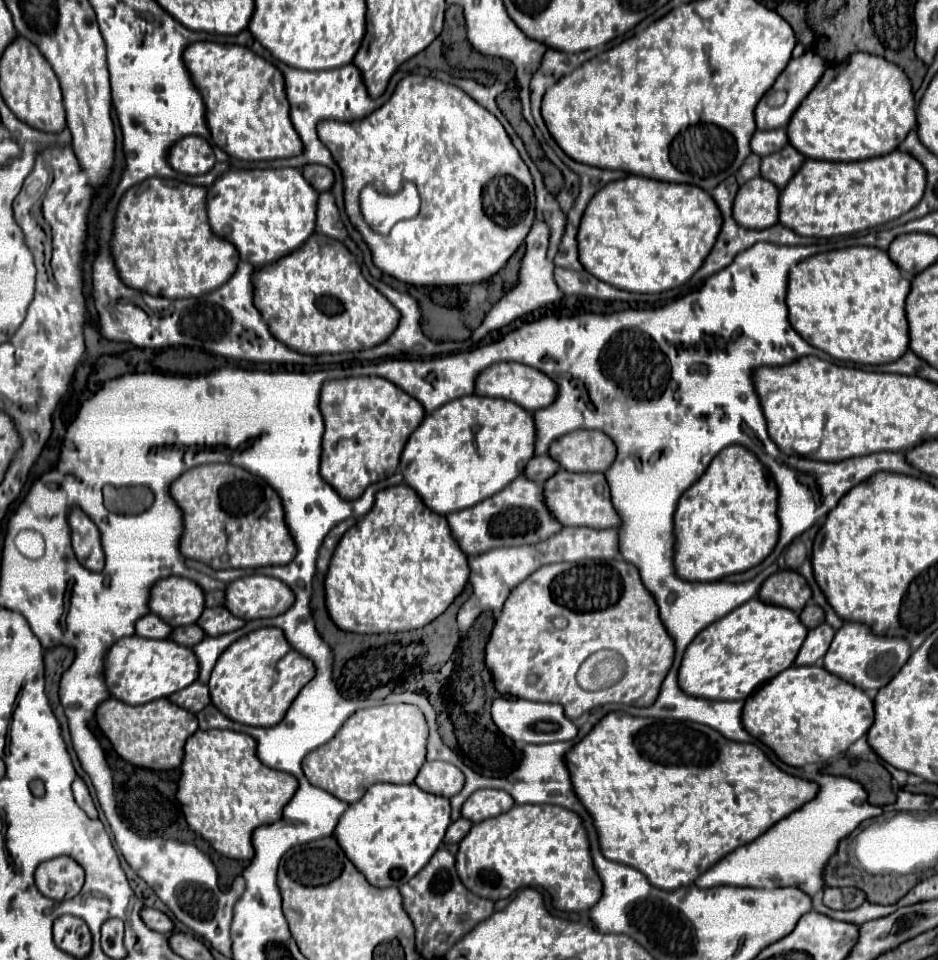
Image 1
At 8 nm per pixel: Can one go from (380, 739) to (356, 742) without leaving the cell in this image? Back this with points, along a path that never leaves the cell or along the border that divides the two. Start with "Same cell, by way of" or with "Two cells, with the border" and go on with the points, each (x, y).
Same cell, by way of (365, 739)

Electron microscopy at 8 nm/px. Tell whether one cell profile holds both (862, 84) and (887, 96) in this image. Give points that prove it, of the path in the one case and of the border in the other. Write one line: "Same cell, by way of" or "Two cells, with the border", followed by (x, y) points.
Same cell, by way of (872, 93)

